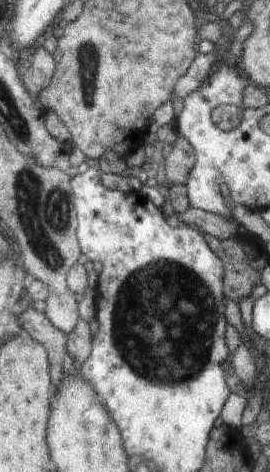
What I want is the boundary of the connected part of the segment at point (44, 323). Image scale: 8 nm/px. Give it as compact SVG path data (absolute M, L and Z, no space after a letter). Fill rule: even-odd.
M27 305L19 319L21 328L24 328L34 341L46 348L50 378L56 388L62 380L64 361L67 358L67 334L58 330L44 312L37 311L32 305Z

